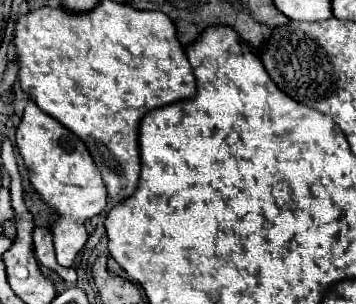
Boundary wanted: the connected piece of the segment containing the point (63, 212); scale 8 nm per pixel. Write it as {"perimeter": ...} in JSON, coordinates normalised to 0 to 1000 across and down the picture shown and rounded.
{"perimeter":[[[96,332],[73,339],[62,405],[45,424],[45,477],[79,549],[90,615],[169,707],[140,753],[152,780],[163,872],[202,878],[219,826],[236,813],[247,786],[236,727],[287,701],[298,681],[298,609],[281,582],[281,563],[258,530],[236,464],[213,451],[202,431],[191,431],[152,385],[124,378],[124,365],[107,359]]]}

